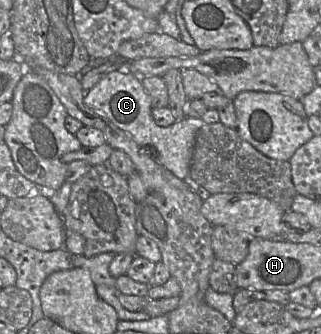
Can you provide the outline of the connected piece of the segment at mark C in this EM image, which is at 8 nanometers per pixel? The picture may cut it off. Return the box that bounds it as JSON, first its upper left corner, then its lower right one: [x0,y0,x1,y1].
[84,71,205,179]

